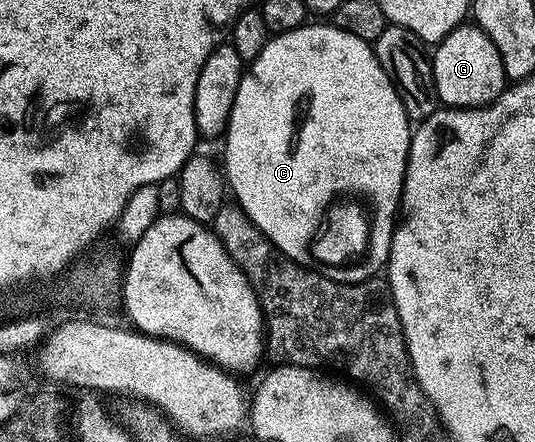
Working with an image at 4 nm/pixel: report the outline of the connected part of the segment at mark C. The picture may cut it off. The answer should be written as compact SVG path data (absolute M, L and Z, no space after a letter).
M305 23L298 26L294 31L277 33L262 47L262 55L250 63L250 68L240 79L238 95L234 99L232 114L228 120L226 140L224 145L224 161L222 160L222 172L226 178L227 188L235 197L235 204L248 203L245 211L250 215L266 213L266 215L278 215L278 221L282 217L286 219L286 231L292 227L292 217L300 217L300 227L304 233L312 233L312 229L320 226L323 212L328 208L324 201L336 193L336 189L368 189L368 193L376 193L380 197L380 229L388 229L388 213L398 213L400 196L404 186L406 175L406 163L408 152L412 142L413 122L408 119L406 107L402 107L402 99L382 63L376 58L375 48L369 42L358 39L358 35L350 35L350 31L342 31L337 25L331 23Z

